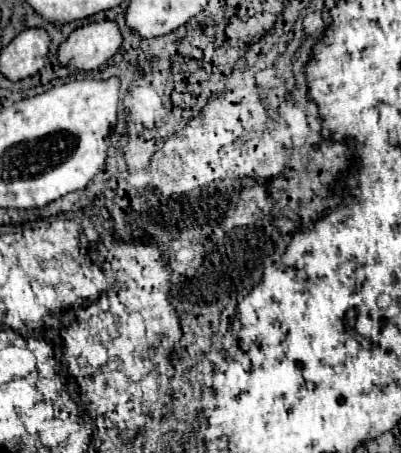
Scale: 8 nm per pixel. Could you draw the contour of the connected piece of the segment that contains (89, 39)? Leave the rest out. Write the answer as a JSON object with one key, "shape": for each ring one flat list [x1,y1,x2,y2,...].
{"shape":[[116,21,88,23,70,33,58,49,58,63,68,69,92,71,104,65,122,45,122,31]]}

